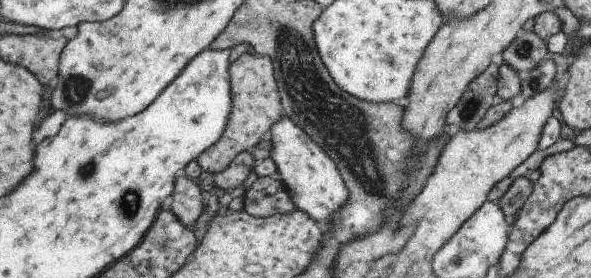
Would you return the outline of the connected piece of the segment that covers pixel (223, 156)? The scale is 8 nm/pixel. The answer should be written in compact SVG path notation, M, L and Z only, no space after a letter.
M250 49L241 54L237 60L229 64L229 84L231 112L225 130L221 132L219 140L213 146L209 146L209 150L205 150L196 160L202 172L213 175L227 168L237 155L251 150L257 142L266 138L269 126L273 126L273 122L277 122L283 116L273 66L267 56L254 55Z

